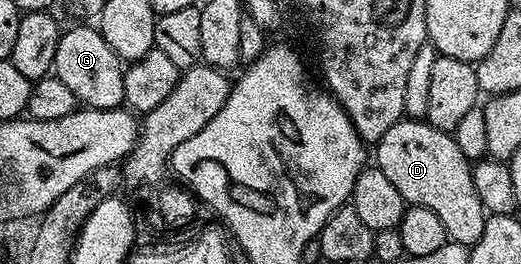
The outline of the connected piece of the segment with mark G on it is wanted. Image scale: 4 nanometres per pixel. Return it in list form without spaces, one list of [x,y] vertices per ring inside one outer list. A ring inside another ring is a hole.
[[[93,25],[74,26],[63,29],[62,39],[56,48],[53,77],[64,80],[72,96],[83,107],[92,110],[116,110],[125,103],[124,76],[126,71],[122,59],[108,48],[108,40]]]

